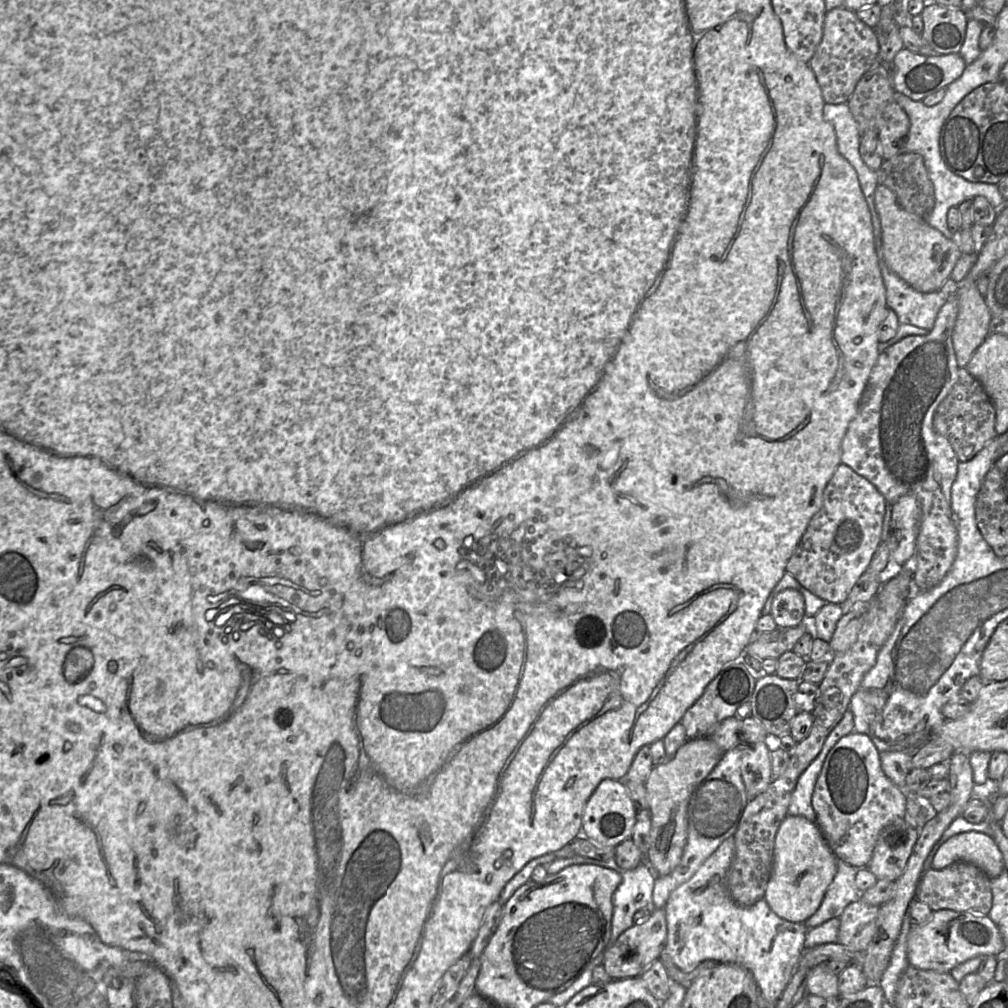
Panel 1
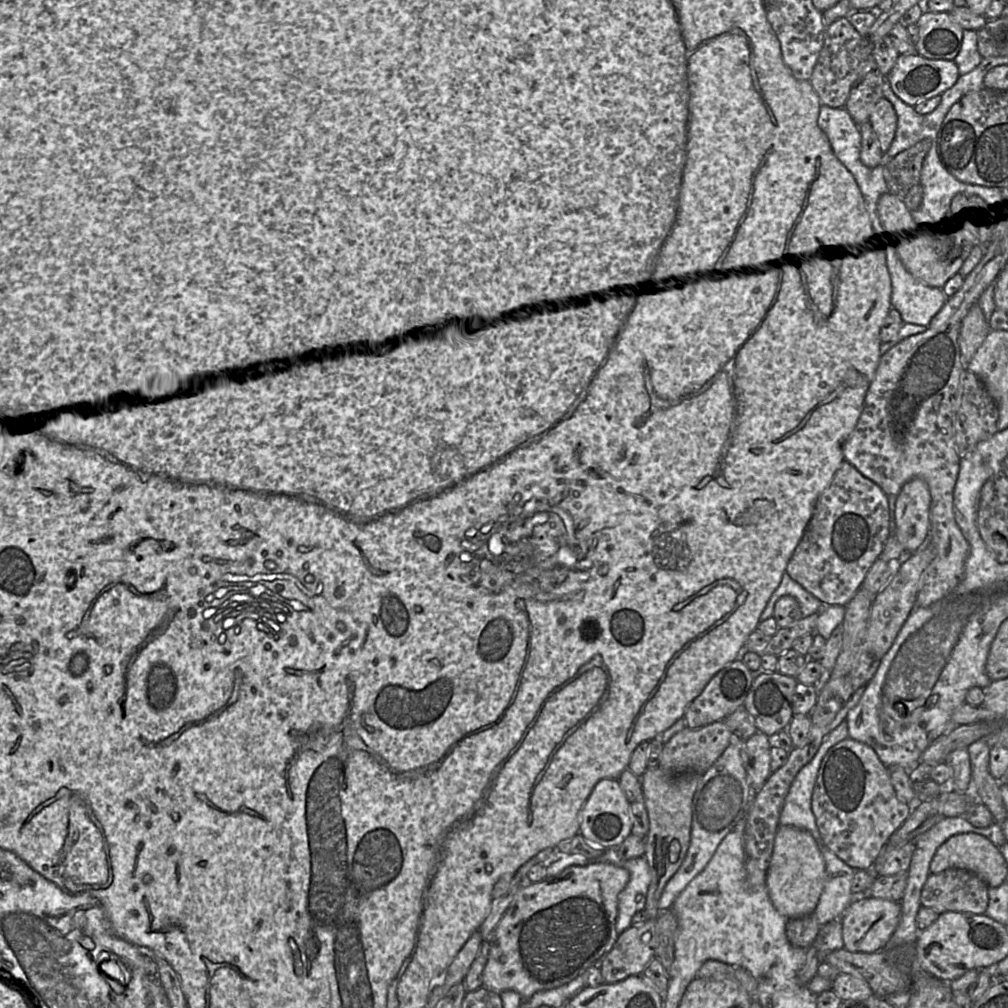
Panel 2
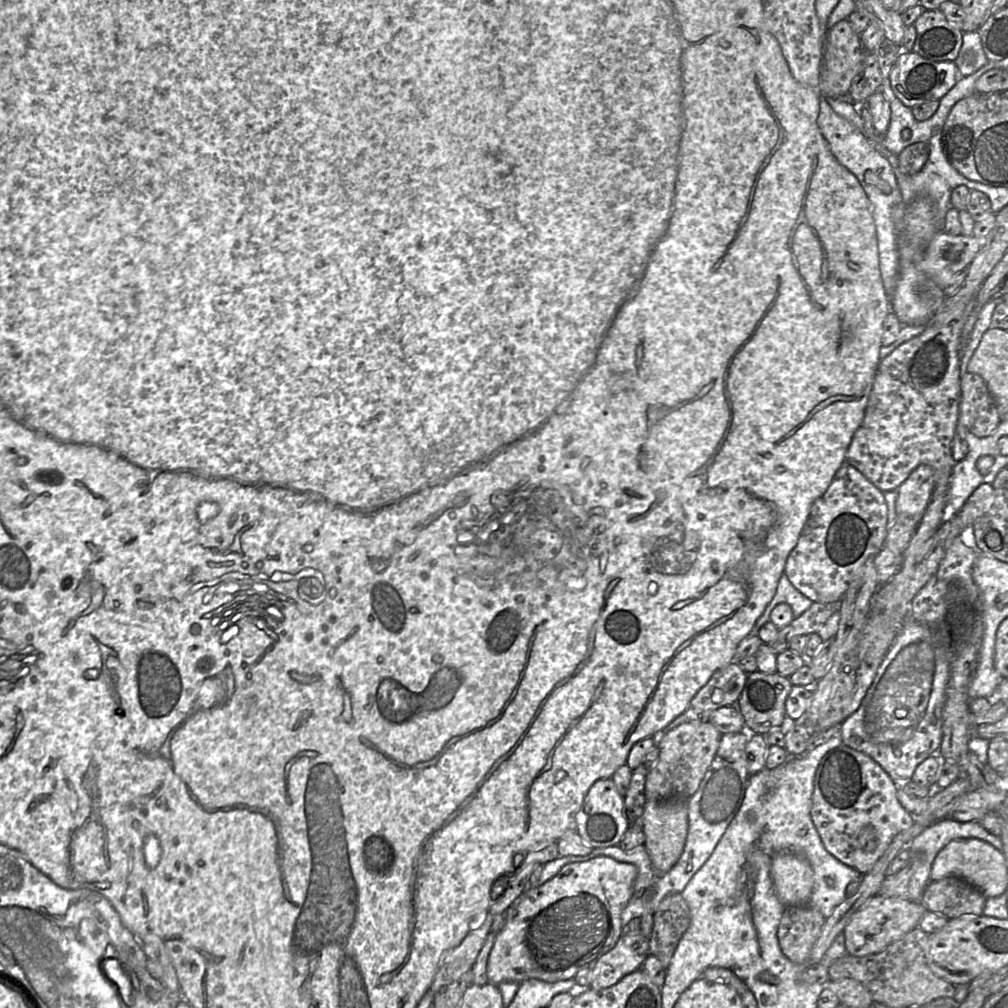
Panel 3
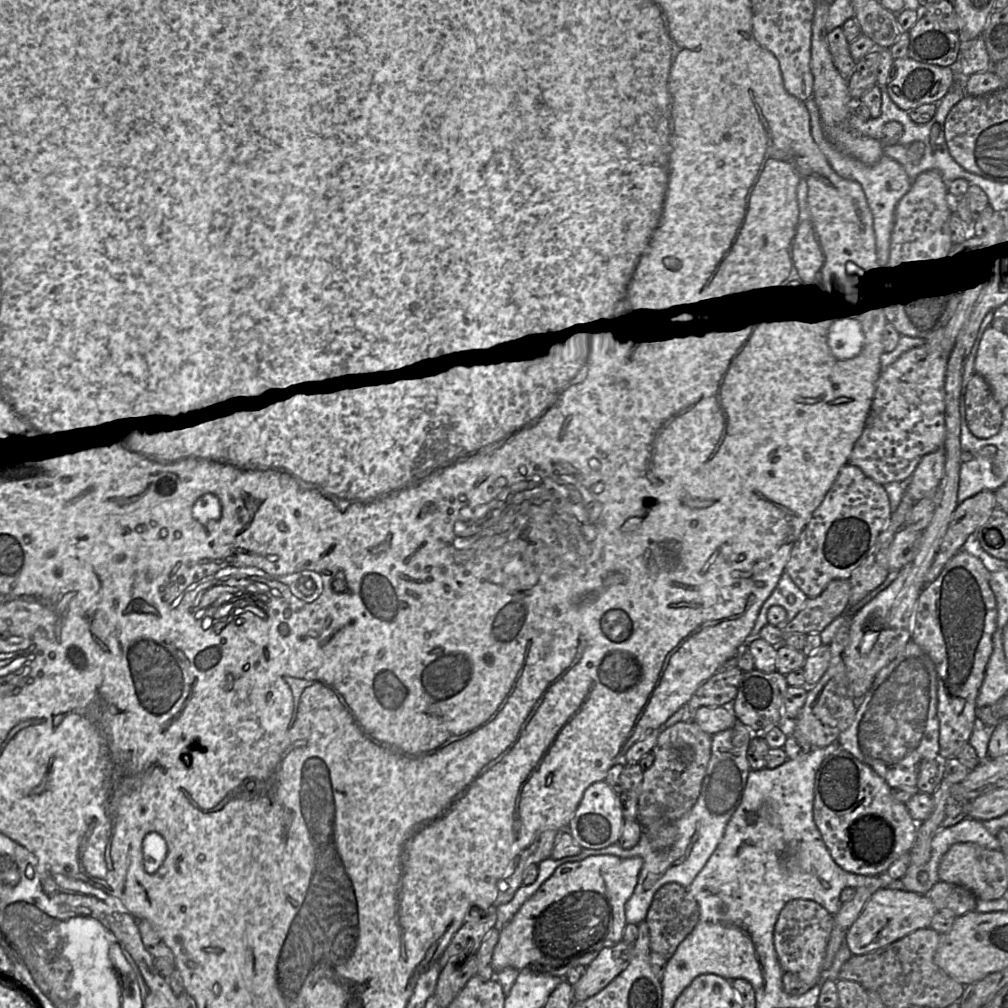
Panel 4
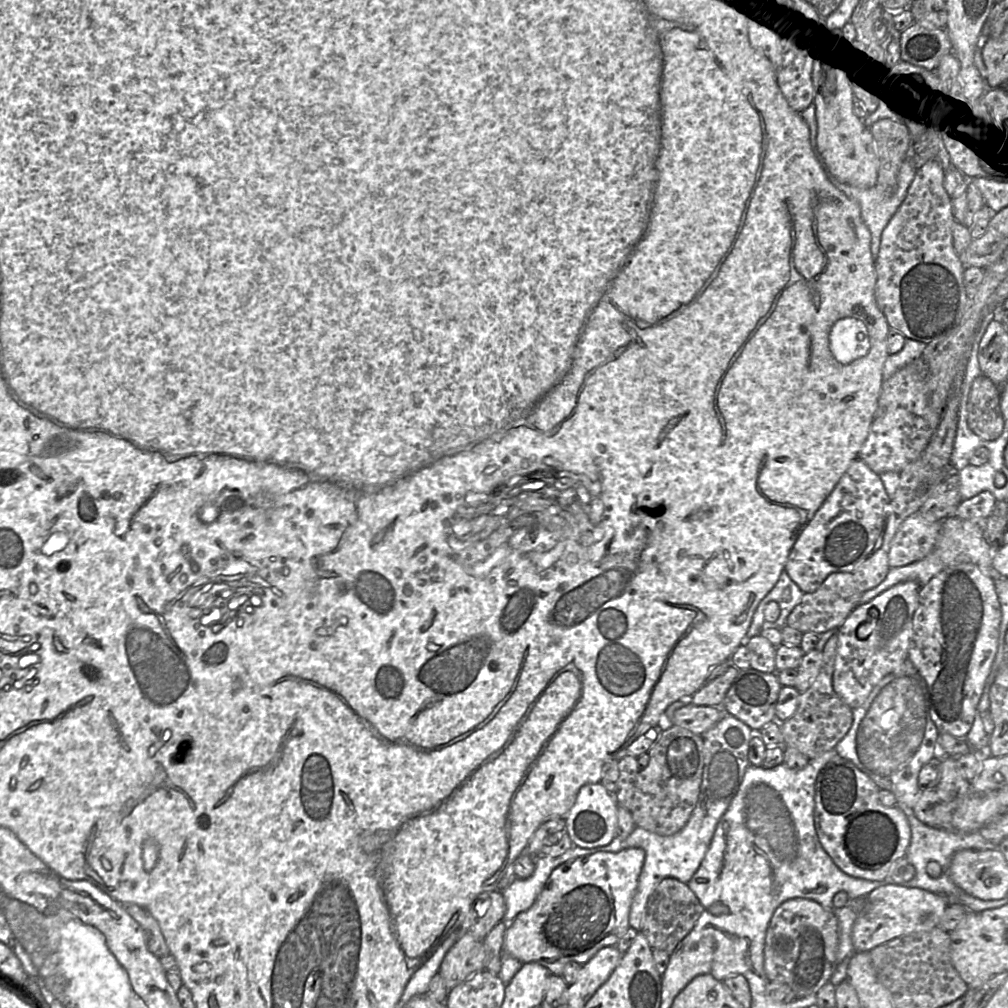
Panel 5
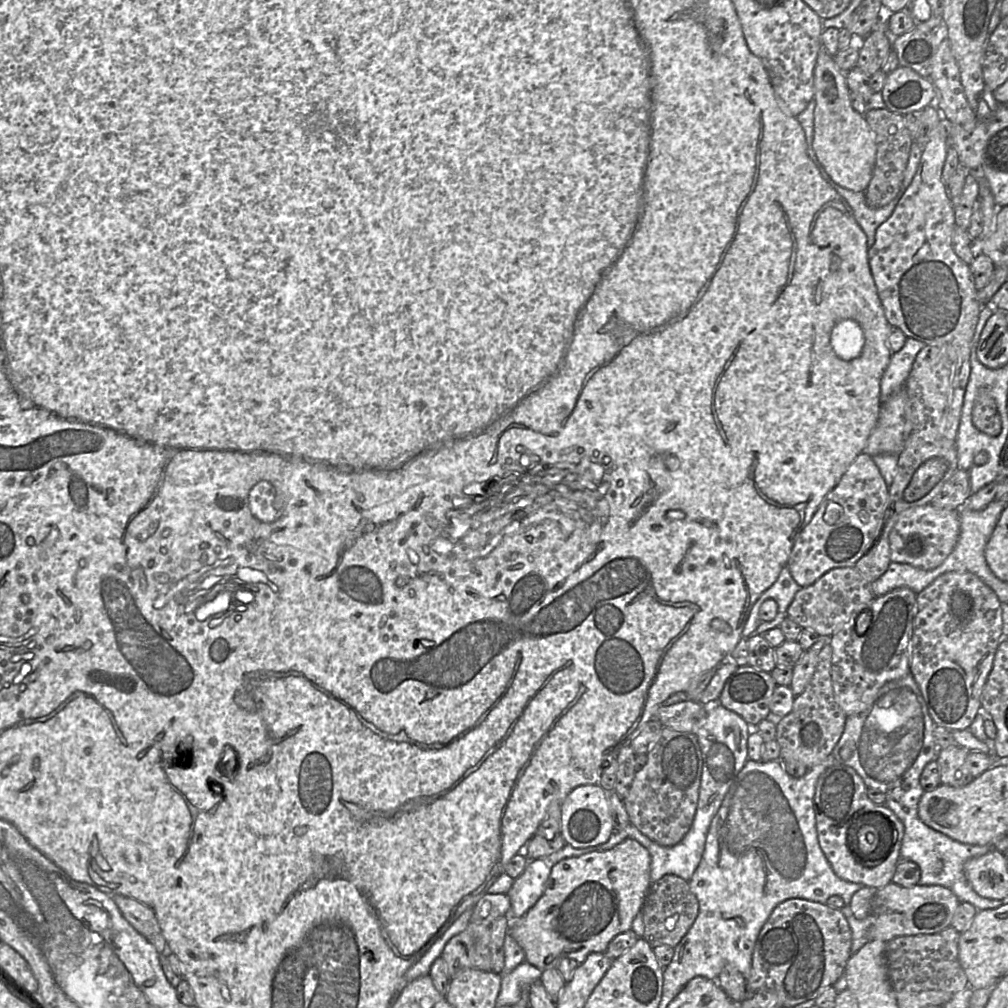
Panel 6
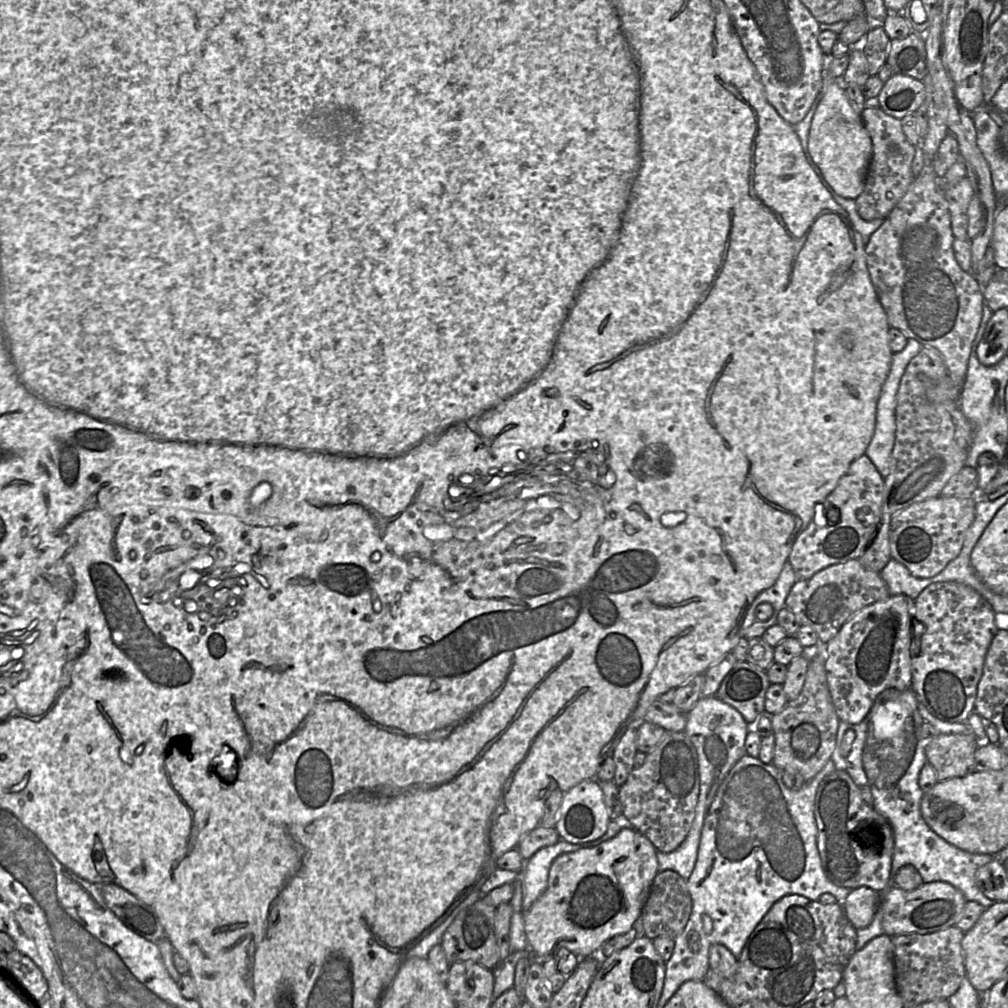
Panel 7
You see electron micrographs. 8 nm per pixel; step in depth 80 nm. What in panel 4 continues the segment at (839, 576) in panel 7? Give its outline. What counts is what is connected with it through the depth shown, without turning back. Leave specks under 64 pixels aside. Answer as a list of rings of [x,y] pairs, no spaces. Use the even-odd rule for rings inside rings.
[[[835,579],[819,596],[808,597],[805,607],[790,622],[779,627],[783,641],[794,633],[821,633],[847,609],[850,591],[849,580]]]

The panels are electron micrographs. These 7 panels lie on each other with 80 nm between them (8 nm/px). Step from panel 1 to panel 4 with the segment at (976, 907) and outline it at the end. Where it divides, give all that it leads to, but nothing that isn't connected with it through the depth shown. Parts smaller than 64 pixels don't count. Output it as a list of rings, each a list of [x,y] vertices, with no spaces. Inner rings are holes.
[[[940,880],[932,886],[926,895],[931,899],[937,911],[950,909],[957,917],[975,911],[976,896],[960,885]]]

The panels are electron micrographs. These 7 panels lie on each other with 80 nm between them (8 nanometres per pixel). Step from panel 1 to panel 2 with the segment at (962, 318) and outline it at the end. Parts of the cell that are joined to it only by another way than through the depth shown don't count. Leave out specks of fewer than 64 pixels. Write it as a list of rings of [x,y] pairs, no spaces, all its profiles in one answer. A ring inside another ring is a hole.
[[[974,304],[963,319],[959,334],[959,346],[965,369],[990,330],[989,321],[986,320],[982,309],[978,304]]]

